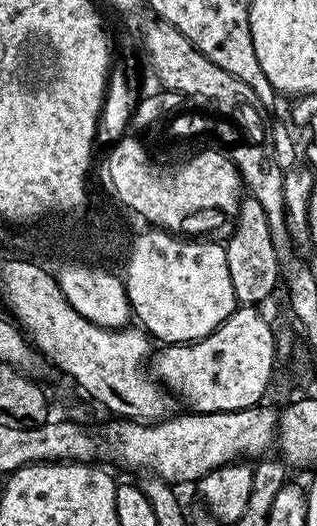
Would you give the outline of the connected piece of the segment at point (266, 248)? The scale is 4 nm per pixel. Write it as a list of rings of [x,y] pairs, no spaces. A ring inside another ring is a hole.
[[[249,195],[241,198],[238,216],[229,230],[230,241],[225,242],[226,258],[228,259],[228,275],[232,275],[232,291],[235,302],[242,307],[258,307],[261,301],[266,301],[274,293],[274,288],[280,285],[280,262],[276,255],[276,247],[272,243],[272,231],[268,227],[268,218],[263,207],[254,197]]]

